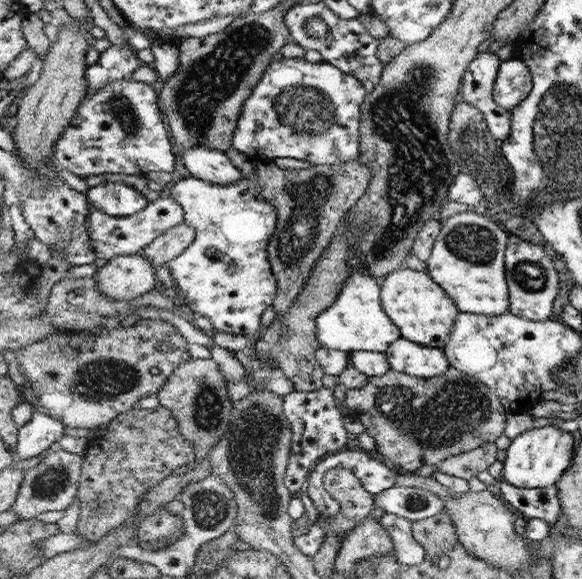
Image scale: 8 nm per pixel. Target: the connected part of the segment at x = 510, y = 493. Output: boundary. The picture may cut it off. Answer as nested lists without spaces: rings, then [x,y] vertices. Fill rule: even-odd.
[[[504,477],[500,478],[502,495],[520,514],[527,518],[543,518],[552,525],[558,524],[562,513],[561,490],[556,484],[542,489],[522,489],[514,484],[506,483]]]

